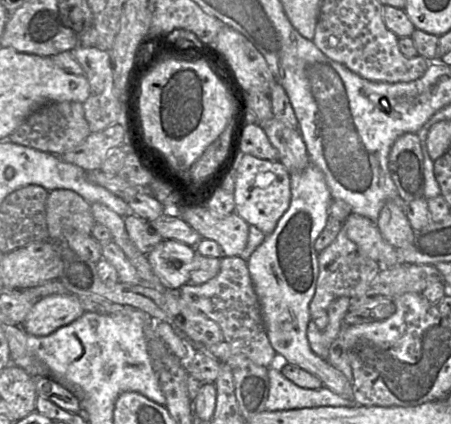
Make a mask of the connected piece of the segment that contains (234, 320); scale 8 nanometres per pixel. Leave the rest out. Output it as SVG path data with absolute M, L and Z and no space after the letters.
M223 256L220 259L220 270L214 278L201 285L186 284L178 290L178 293L191 308L204 314L219 326L223 334L223 342L237 349L257 365L268 367L274 363L276 352L268 339L259 300L254 291L248 265L245 260L239 256Z

